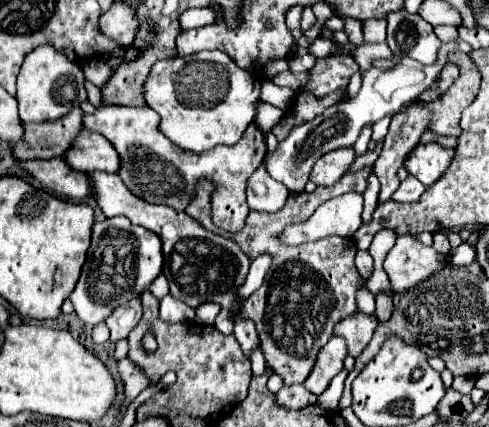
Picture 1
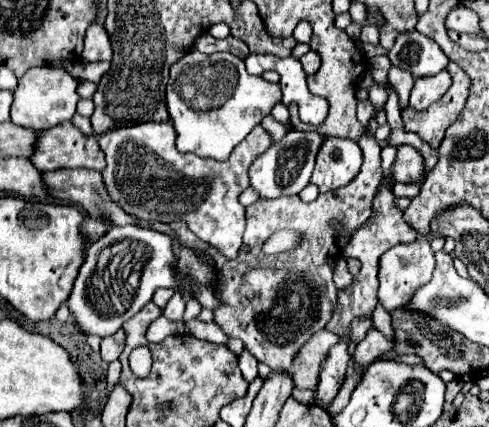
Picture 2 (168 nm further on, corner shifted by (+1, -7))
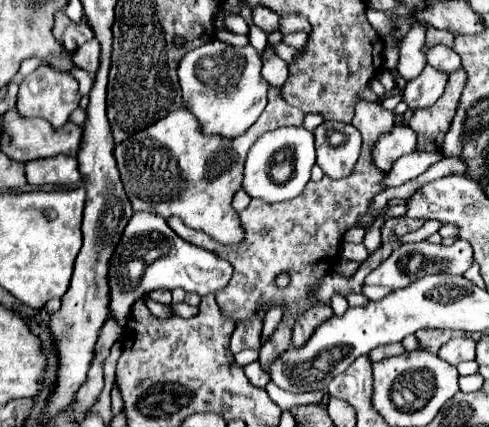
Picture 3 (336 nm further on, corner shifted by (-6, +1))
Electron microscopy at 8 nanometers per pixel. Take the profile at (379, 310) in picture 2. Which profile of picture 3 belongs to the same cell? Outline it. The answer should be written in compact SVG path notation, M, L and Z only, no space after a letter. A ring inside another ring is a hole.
M387 344L387 346L379 346L379 348L371 350L369 352L369 358L373 362L377 362L377 360L383 360L383 358L389 358L389 356L399 356L403 352L405 352L405 346L403 344Z

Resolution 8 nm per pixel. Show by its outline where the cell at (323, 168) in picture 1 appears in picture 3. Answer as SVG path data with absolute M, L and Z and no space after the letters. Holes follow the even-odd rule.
M323 122L315 128L317 164L329 178L347 178L361 154L361 136L351 124Z

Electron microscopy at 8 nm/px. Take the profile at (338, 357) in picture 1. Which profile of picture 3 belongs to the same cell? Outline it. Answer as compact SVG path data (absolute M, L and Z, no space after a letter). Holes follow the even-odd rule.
M319 304L319 308L311 308L311 312L305 312L297 318L293 326L293 346L301 348L307 344L307 340L313 336L313 332L333 316L333 310L329 306Z

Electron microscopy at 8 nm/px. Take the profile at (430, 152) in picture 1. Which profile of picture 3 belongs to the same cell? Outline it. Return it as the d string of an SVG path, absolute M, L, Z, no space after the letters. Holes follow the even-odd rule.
M395 126L379 144L375 146L373 160L379 168L389 172L393 162L405 154L413 154L417 150L417 136L409 126Z

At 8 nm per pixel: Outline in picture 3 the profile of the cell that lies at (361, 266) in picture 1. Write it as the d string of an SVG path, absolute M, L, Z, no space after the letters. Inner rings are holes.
M343 242L343 244L341 244L341 256L347 258L347 260L353 260L353 262L359 262L359 264L361 264L361 262L369 256L369 252L367 252L367 248L365 248L363 244Z

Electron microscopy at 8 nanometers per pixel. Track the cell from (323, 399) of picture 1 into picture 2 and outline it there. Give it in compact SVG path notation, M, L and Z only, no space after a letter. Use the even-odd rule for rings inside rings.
M340 338L338 344L334 344L330 348L328 360L320 372L320 380L318 380L318 388L316 394L322 402L332 402L342 386L346 368L348 368L348 360L350 360L350 352L348 352L348 342L346 338Z

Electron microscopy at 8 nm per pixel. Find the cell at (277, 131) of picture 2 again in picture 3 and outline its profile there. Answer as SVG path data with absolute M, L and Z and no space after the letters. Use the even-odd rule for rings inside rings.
M265 52L261 74L273 88L283 88L283 84L289 78L289 64L281 60L275 52Z

